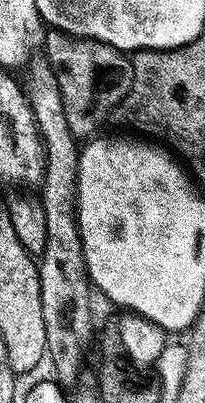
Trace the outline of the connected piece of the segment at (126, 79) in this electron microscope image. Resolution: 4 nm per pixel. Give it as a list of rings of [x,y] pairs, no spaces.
[[[55,30],[45,31],[42,53],[47,67],[51,68],[61,92],[66,122],[76,138],[92,138],[97,135],[100,123],[111,117],[128,96],[132,85],[132,62],[125,53],[114,46],[90,38],[71,36]]]

